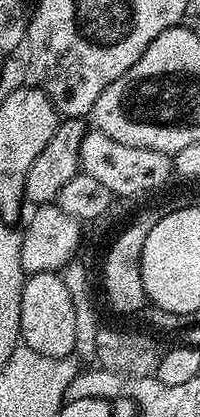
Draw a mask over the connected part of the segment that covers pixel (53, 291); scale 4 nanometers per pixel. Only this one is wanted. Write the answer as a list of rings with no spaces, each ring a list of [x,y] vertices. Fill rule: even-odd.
[[[36,272],[25,277],[20,298],[20,330],[21,343],[36,350],[36,354],[44,354],[44,358],[75,355],[75,307],[59,273]]]

